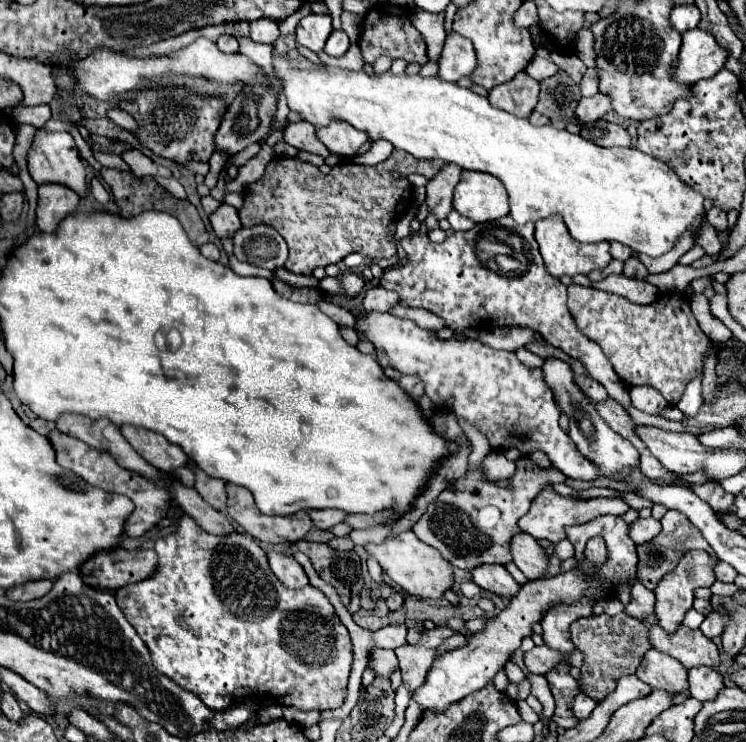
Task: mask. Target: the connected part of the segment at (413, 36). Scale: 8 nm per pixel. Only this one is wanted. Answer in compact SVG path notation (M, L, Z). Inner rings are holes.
M378 5L378 7L370 9L370 13L366 13L358 45L362 49L362 55L364 55L366 63L374 63L380 55L386 55L390 59L404 59L408 63L418 63L418 65L428 63L424 37L412 25L410 17L396 5Z

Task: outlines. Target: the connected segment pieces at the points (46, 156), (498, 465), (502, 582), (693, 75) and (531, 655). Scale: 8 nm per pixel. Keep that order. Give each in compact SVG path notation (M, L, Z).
M38 129L36 137L34 137L34 145L28 151L28 173L32 175L32 179L38 185L60 183L60 185L72 189L74 193L78 193L80 197L86 197L86 193L88 193L86 171L84 171L80 153L78 153L76 143L70 133L44 133Z
M502 451L490 453L490 457L484 459L482 471L488 475L488 479L500 479L500 477L510 477L516 471L516 461L508 461Z
M502 565L478 567L472 573L472 577L476 585L498 597L516 597L520 591L520 585L512 579L512 575Z
M690 29L682 35L676 81L692 85L700 79L710 79L724 69L728 55L730 53L714 41L714 35L704 29Z
M546 645L542 647L534 647L530 651L524 653L524 665L530 673L538 673L538 675L544 675L548 673L554 665L558 665L560 657L558 653L554 653L552 649L546 649Z

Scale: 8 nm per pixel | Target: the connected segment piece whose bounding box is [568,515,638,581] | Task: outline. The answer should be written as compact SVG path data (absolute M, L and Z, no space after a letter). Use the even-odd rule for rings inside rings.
M602 515L590 523L584 523L584 525L574 525L568 529L568 539L572 541L572 545L576 547L576 559L578 559L578 567L590 575L598 573L598 569L594 569L594 565L584 557L584 547L586 547L586 541L594 535L602 535L604 541L606 541L606 551L608 551L608 557L604 561L606 569L602 569L602 577L606 581L616 581L616 579L624 579L624 577L634 577L636 573L636 563L638 563L638 557L636 557L636 545L634 541L630 541L628 537L628 529L630 525L622 521L622 517L614 517L614 515Z

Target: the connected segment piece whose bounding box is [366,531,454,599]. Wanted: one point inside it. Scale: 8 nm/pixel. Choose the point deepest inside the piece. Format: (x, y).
(419, 570)

